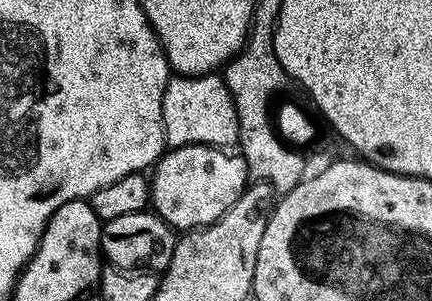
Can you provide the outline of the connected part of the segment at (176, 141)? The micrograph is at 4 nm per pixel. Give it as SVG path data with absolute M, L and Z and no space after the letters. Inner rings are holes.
M220 74L177 75L163 93L163 129L170 148L203 145L229 149L238 142L239 121L231 93Z

